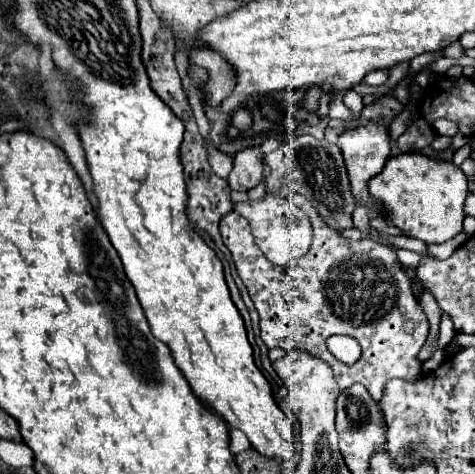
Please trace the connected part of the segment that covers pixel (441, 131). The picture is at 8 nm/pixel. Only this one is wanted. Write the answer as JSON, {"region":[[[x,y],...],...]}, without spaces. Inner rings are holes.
{"region":[[[442,119],[442,121],[436,121],[436,123],[434,123],[434,129],[436,129],[436,133],[438,133],[438,135],[448,135],[448,137],[454,137],[454,135],[458,133],[458,127],[456,127],[456,123],[452,123],[452,121],[446,121],[446,119]]]}

